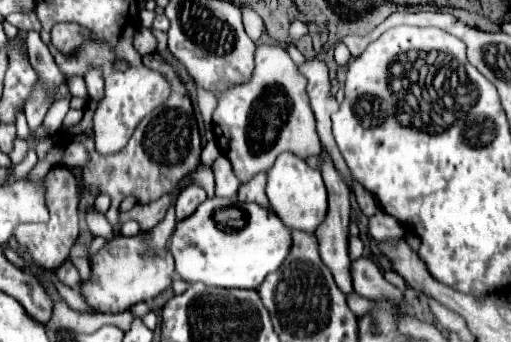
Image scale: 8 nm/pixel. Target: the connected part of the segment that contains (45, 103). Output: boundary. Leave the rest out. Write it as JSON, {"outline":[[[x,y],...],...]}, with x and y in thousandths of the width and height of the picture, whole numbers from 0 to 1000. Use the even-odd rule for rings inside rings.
{"outline":[[[55,94],[55,158],[59,158],[59,187],[74,216],[74,240],[59,275],[59,287],[47,304],[47,327],[55,345],[55,368],[70,374],[82,363],[90,327],[98,322],[106,298],[110,263],[129,240],[125,216],[110,193],[98,146],[90,129],[78,117],[74,94]]]}

